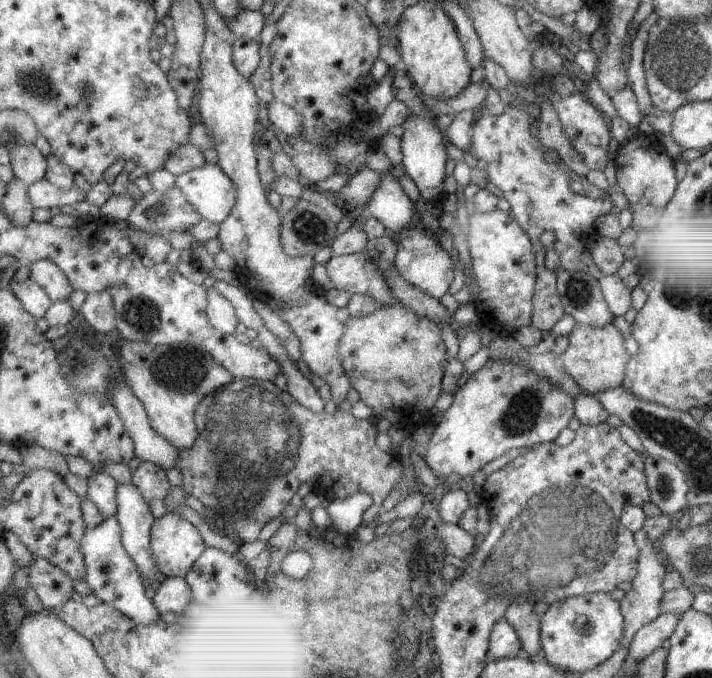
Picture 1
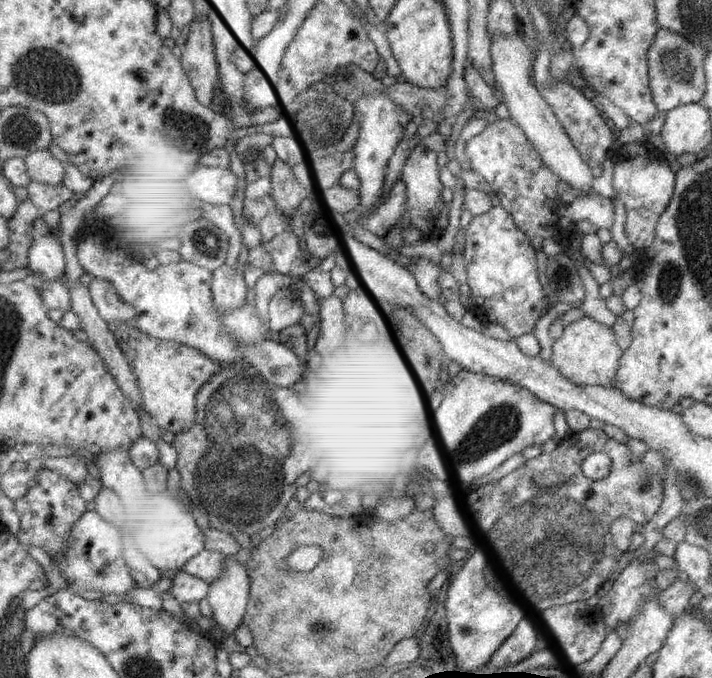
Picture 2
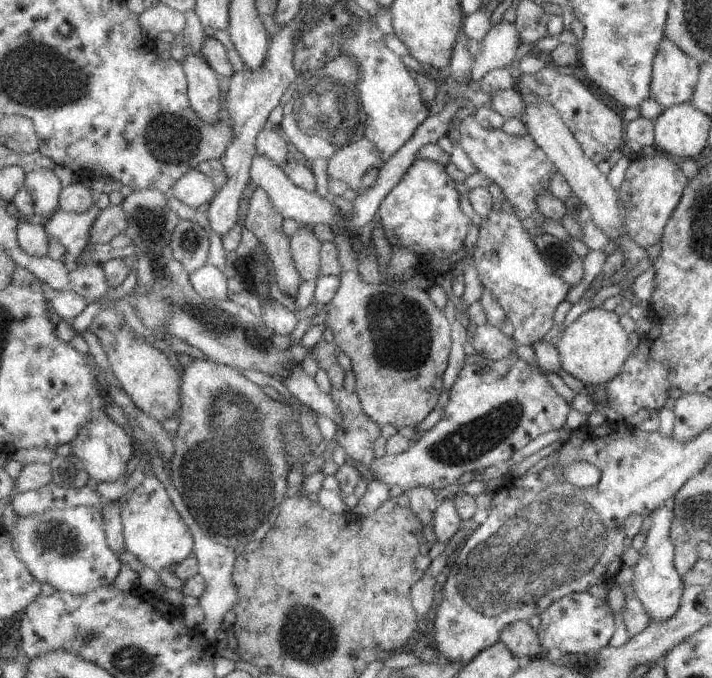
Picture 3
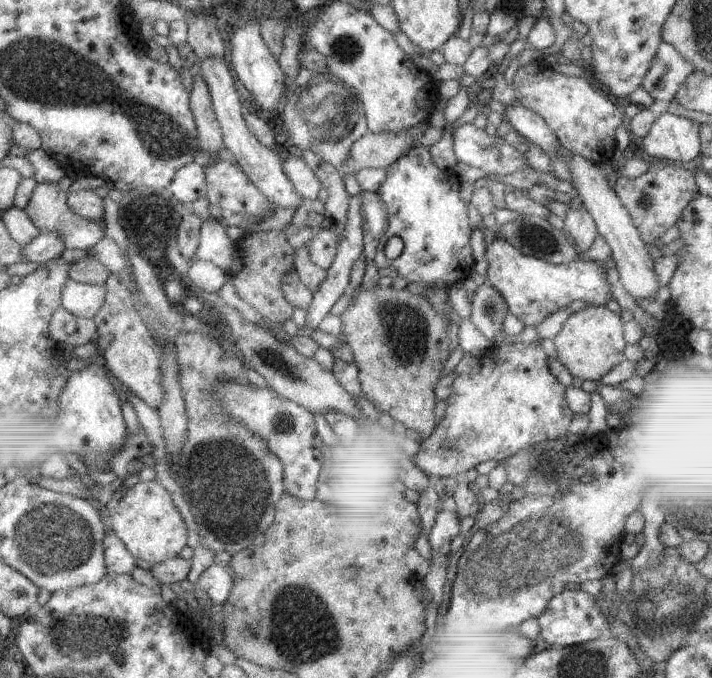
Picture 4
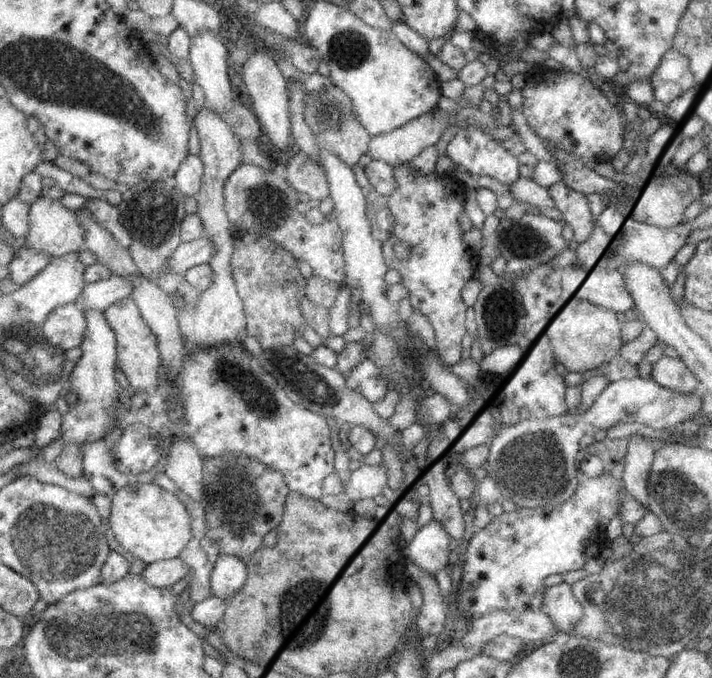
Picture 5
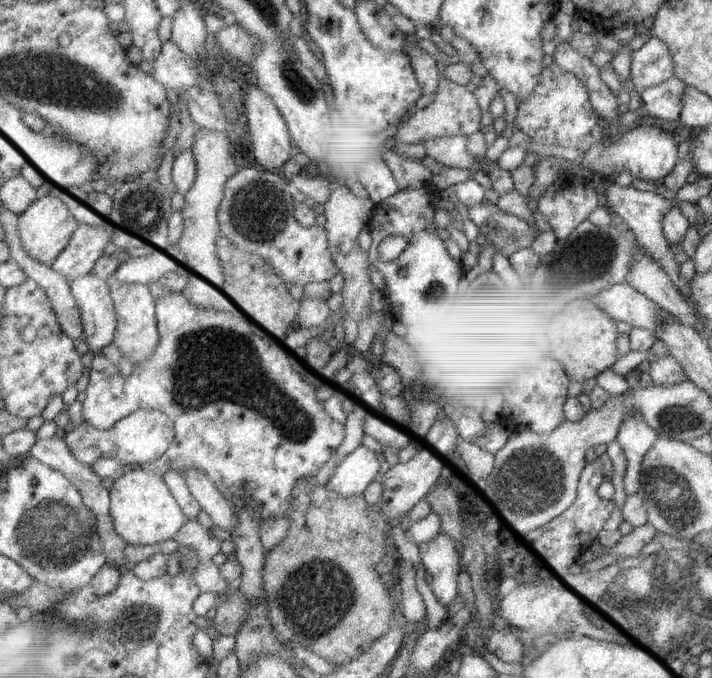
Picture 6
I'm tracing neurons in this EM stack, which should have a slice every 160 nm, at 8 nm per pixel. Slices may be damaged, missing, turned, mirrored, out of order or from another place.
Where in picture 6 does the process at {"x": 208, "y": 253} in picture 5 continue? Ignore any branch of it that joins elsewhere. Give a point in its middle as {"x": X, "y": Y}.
{"x": 157, "y": 266}

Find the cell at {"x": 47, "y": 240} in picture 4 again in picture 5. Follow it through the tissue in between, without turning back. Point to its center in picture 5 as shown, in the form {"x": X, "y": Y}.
{"x": 29, "y": 264}

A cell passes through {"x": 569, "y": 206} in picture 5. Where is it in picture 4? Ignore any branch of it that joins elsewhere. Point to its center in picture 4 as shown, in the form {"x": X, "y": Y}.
{"x": 579, "y": 224}

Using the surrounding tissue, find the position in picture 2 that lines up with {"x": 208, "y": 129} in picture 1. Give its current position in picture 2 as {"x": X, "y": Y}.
{"x": 219, "y": 123}

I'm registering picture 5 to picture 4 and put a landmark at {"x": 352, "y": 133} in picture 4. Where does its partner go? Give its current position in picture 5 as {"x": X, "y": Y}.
{"x": 357, "y": 136}

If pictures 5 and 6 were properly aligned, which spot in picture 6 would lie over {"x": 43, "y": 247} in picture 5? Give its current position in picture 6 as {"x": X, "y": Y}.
{"x": 47, "y": 238}

